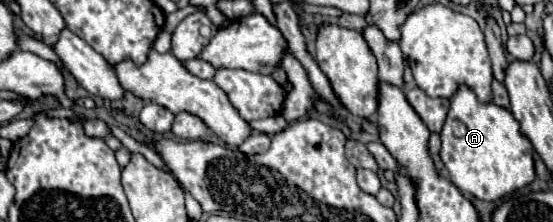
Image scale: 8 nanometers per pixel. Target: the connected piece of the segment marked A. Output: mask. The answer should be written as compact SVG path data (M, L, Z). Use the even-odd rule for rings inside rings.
M458 85L450 97L450 109L446 123L440 131L442 149L440 159L450 173L450 181L468 195L486 201L498 201L534 181L532 143L522 133L518 119L496 103L480 103L468 85Z

